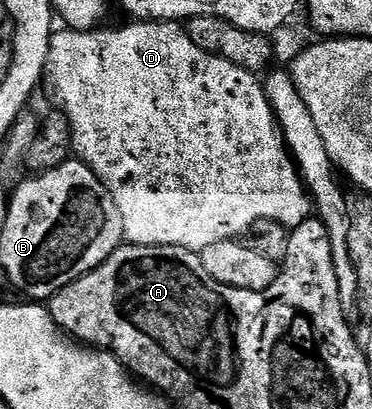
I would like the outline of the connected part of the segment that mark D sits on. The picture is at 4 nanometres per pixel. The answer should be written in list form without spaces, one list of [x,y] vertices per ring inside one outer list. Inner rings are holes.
[[[135,20],[130,24],[132,26],[123,26],[120,30],[56,29],[51,35],[45,71],[46,85],[51,85],[51,94],[55,97],[54,105],[62,110],[71,125],[71,144],[78,161],[85,163],[115,197],[124,239],[132,246],[180,246],[202,252],[209,244],[238,239],[244,232],[250,231],[252,224],[261,220],[278,218],[288,228],[302,222],[309,210],[309,198],[298,177],[287,178],[287,174],[296,173],[297,167],[279,132],[264,83],[260,79],[258,82],[255,79],[258,77],[252,71],[229,64],[229,60],[221,60],[197,48],[178,21]]]

